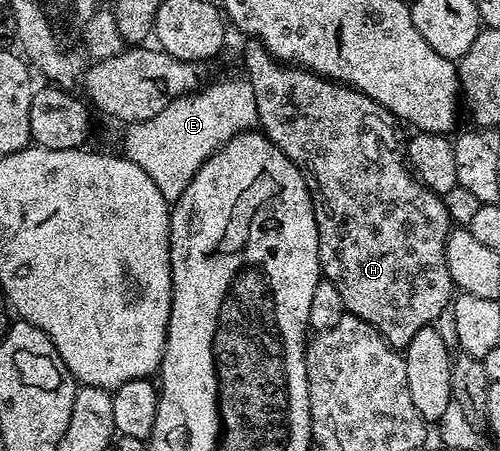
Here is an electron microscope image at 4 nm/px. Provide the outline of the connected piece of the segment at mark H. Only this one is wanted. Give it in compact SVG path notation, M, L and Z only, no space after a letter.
M252 42L244 52L244 68L249 86L254 90L254 102L258 106L258 124L265 136L286 158L293 160L298 170L304 176L308 193L314 206L314 218L318 226L318 254L320 255L320 270L323 279L334 282L338 294L342 294L345 313L362 318L370 326L374 326L382 334L382 338L391 348L403 350L418 334L418 330L435 325L440 315L447 313L450 301L454 296L454 285L450 278L450 270L446 266L446 242L454 221L448 217L448 208L445 201L437 194L431 192L421 180L416 179L406 159L406 140L396 127L398 121L388 109L374 102L357 88L350 88L346 84L339 84L337 80L328 80L317 72L309 72L307 68L289 66L287 63L274 59L259 42Z

